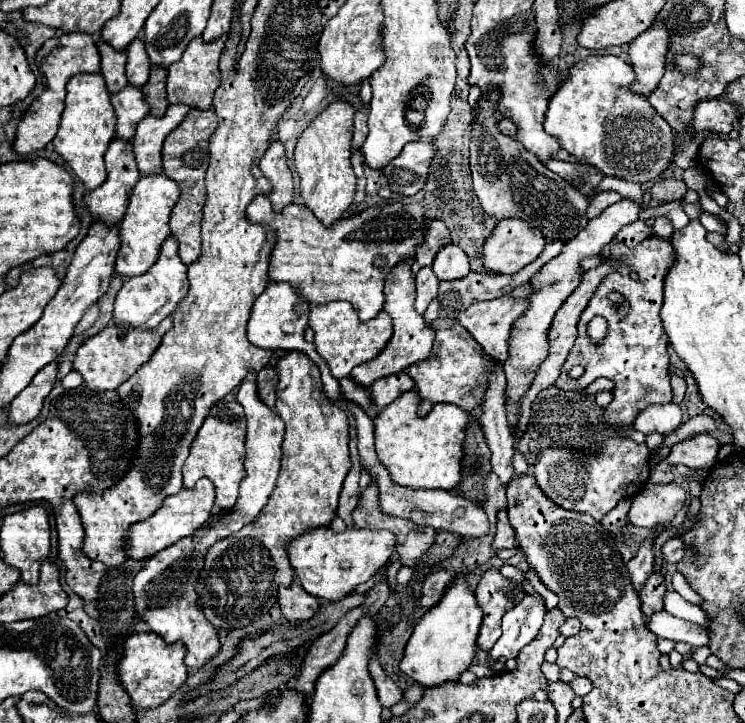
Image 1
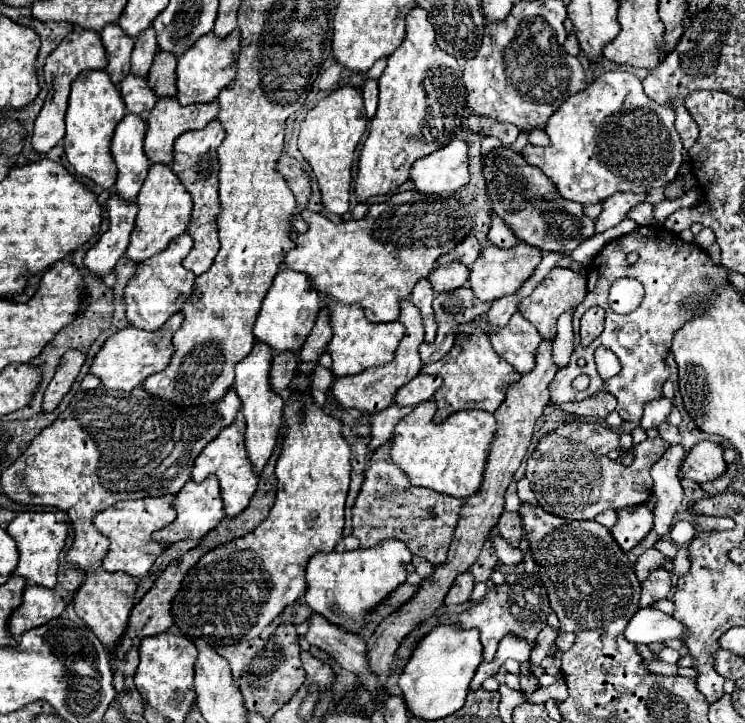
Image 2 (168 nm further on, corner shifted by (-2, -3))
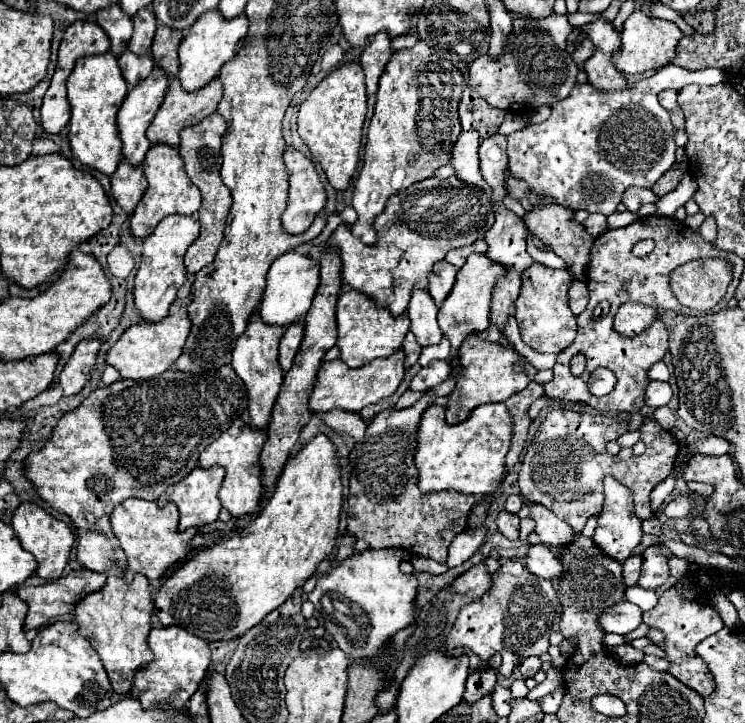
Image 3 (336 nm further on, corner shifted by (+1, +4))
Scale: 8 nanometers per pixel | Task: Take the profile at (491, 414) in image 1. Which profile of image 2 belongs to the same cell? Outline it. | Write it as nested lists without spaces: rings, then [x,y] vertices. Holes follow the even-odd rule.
[[[512,479],[506,489],[506,511],[518,511],[518,507],[520,507],[520,497],[516,495],[516,479]]]

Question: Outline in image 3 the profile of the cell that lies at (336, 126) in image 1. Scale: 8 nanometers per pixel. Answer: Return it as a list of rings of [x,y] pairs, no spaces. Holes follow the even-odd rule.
[[[345,62],[325,76],[317,88],[305,98],[299,108],[299,136],[309,146],[313,158],[319,158],[327,180],[335,190],[345,190],[353,176],[353,170],[359,162],[359,148],[363,136],[363,122],[367,114],[367,94],[365,94],[365,76],[359,62]]]

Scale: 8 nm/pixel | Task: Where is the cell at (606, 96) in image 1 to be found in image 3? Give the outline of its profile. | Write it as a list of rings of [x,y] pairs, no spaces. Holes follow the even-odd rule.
[[[665,66],[653,76],[635,82],[627,90],[615,90],[609,94],[599,94],[591,84],[575,86],[569,98],[553,104],[551,116],[541,124],[531,124],[527,128],[507,136],[507,154],[511,174],[525,180],[529,186],[529,202],[533,206],[545,206],[549,202],[565,206],[569,210],[601,212],[605,216],[613,214],[621,202],[621,196],[631,186],[651,188],[675,162],[675,126],[669,120],[669,112],[659,104],[657,94],[661,90],[681,90],[687,84],[721,84],[727,82],[729,74],[719,68],[705,70],[685,70],[679,66]]]

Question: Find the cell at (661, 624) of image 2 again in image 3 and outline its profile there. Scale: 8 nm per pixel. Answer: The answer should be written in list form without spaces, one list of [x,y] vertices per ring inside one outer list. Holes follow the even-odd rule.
[[[619,602],[611,608],[607,608],[603,614],[597,616],[597,624],[603,632],[613,632],[613,634],[627,634],[635,630],[643,620],[641,620],[641,608],[631,604],[631,602]]]

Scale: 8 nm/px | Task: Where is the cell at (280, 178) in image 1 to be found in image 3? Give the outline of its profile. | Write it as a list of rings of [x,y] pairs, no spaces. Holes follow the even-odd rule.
[[[287,148],[283,158],[289,170],[289,200],[281,222],[287,234],[303,234],[325,208],[325,186],[319,180],[313,160],[305,154]]]

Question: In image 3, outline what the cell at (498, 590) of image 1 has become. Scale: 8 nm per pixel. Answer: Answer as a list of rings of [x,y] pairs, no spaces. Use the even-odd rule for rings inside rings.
[[[509,560],[493,574],[493,586],[487,594],[461,608],[455,626],[447,636],[447,648],[465,646],[473,650],[481,658],[479,670],[491,668],[487,660],[499,652],[501,666],[497,672],[509,678],[521,658],[541,656],[547,652],[549,634],[559,630],[559,622],[561,606],[553,584],[533,578],[523,560]]]

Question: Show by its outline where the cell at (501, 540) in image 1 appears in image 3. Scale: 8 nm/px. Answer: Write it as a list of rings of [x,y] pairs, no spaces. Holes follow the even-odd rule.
[[[503,510],[497,518],[497,530],[507,536],[509,540],[517,540],[519,538],[519,516],[517,514],[509,514],[507,510]]]

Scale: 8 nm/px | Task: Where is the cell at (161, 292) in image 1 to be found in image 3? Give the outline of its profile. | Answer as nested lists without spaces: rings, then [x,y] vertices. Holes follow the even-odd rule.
[[[167,216],[157,224],[153,234],[143,242],[143,260],[135,276],[135,308],[147,322],[159,322],[167,316],[169,306],[177,298],[179,286],[187,282],[187,270],[183,266],[183,256],[187,248],[199,236],[199,220],[195,216]]]

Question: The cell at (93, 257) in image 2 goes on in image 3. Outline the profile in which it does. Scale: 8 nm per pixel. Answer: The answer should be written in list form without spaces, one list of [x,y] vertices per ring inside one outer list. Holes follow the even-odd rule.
[[[121,160],[119,168],[111,176],[111,192],[117,204],[131,214],[145,190],[147,190],[147,178],[143,174],[143,166],[141,164],[129,166],[127,160]]]

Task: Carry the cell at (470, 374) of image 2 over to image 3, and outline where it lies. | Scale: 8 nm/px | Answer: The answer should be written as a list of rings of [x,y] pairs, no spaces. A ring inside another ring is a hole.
[[[469,334],[459,350],[459,364],[461,372],[457,374],[457,386],[453,394],[449,396],[449,408],[447,408],[447,422],[449,424],[461,424],[469,418],[469,414],[489,402],[503,402],[509,396],[521,392],[531,382],[531,372],[537,374],[537,370],[515,352],[509,344],[495,344],[483,340],[479,334]]]

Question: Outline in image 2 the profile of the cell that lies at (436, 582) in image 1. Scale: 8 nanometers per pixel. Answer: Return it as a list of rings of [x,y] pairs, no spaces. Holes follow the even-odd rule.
[[[470,571],[458,575],[456,581],[452,583],[452,587],[448,589],[448,593],[446,593],[446,597],[444,597],[444,603],[446,603],[446,605],[460,605],[460,603],[466,603],[466,601],[470,599],[472,587],[474,587],[474,577],[472,577]]]

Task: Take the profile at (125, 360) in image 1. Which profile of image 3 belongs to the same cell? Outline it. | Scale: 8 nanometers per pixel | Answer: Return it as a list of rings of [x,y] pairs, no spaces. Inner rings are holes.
[[[191,294],[177,298],[169,310],[169,314],[161,322],[141,322],[125,330],[121,340],[109,350],[107,364],[115,366],[123,378],[129,380],[141,380],[141,378],[153,378],[157,374],[163,374],[167,368],[175,364],[175,360],[183,352],[183,344],[191,330],[191,320],[187,306],[191,304]]]

